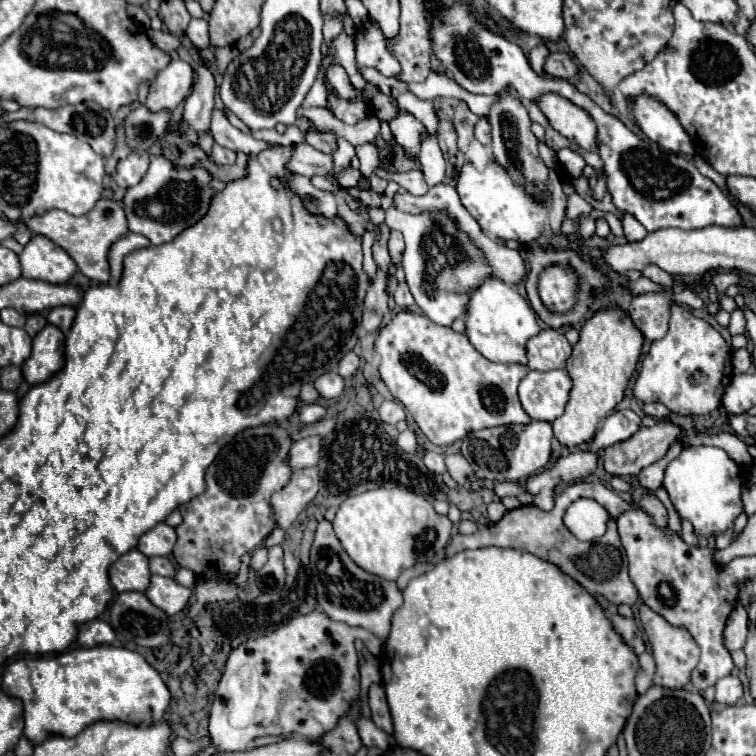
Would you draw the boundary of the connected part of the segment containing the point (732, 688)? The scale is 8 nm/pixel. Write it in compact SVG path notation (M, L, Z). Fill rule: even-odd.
M733 674L721 678L721 680L715 684L715 688L717 688L715 700L717 700L719 704L723 704L723 706L727 706L727 704L729 704L729 706L731 706L731 704L737 704L737 702L743 698L743 684L741 684L741 680L739 680L737 676L733 676Z

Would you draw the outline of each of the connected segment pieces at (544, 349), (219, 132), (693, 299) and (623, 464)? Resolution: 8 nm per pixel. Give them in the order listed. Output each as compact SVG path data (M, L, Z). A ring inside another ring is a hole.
M553 328L541 330L527 342L527 366L531 370L559 370L565 368L567 358L571 356L571 344L565 334Z
M219 110L213 112L211 136L219 146L225 146L225 148L229 148L233 152L243 152L247 156L255 156L265 148L273 148L273 144L269 144L265 140L255 140L251 134L243 134L241 130L231 126L227 116L223 112L219 112Z
M665 288L661 292L641 294L633 298L629 306L629 314L647 340L659 340L665 336L671 304L687 304L689 308L705 308L703 300L689 288L681 292L669 292L669 288Z
M657 420L651 428L639 428L631 440L623 440L601 452L605 470L613 476L635 476L645 466L663 458L669 444L681 436L681 426L671 420Z

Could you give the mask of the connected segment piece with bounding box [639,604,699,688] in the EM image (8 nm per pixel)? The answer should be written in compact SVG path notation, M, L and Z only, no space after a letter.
M647 604L639 606L639 618L643 624L645 636L651 644L651 650L653 650L651 654L657 666L653 684L663 686L663 688L683 688L691 680L691 672L695 664L699 662L699 646L695 644L693 636L683 626L671 626L667 620L663 620L663 616L659 616L657 612L651 612Z

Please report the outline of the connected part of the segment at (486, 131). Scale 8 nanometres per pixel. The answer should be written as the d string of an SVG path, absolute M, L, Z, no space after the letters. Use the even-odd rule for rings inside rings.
M479 118L479 122L475 124L475 138L481 142L481 144L489 144L491 142L491 126L485 118Z

